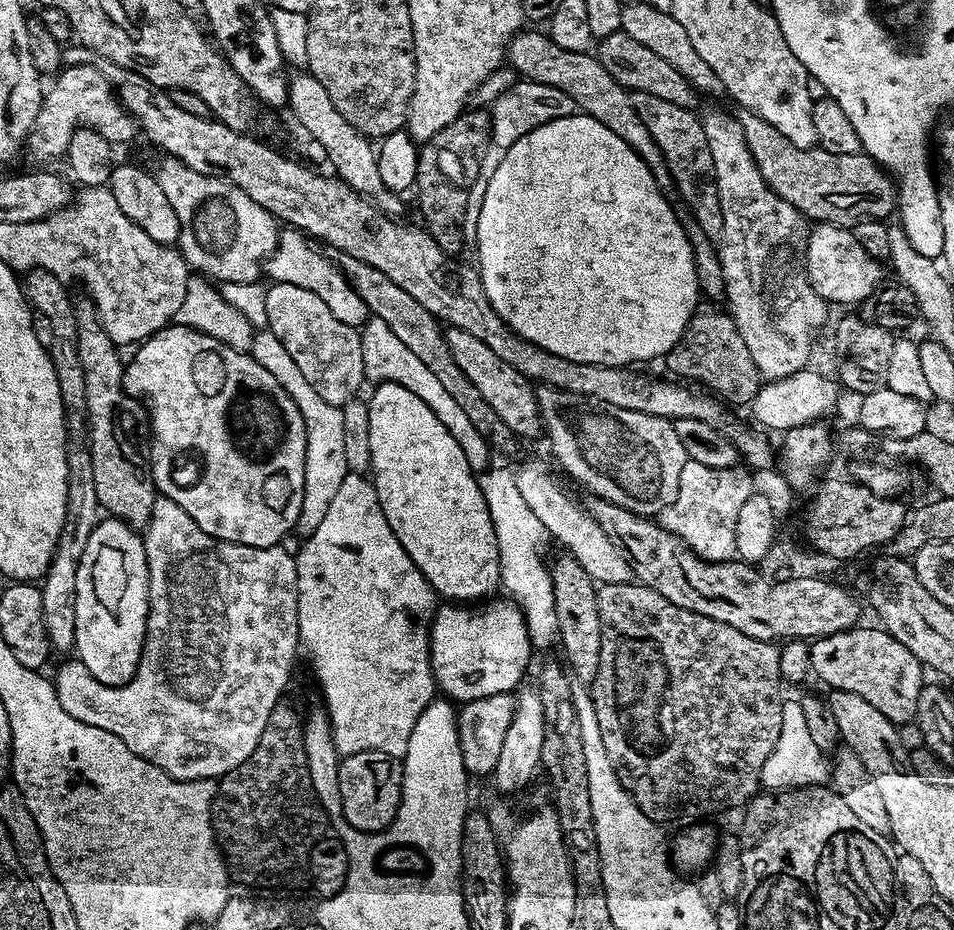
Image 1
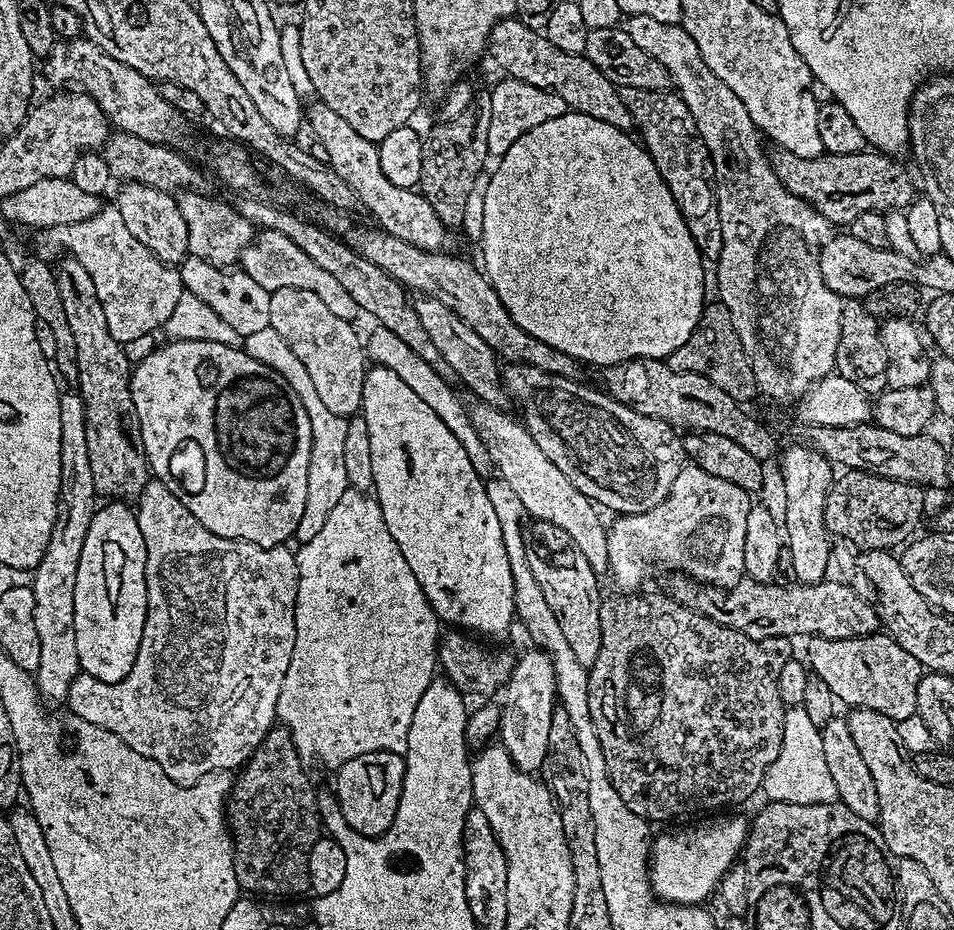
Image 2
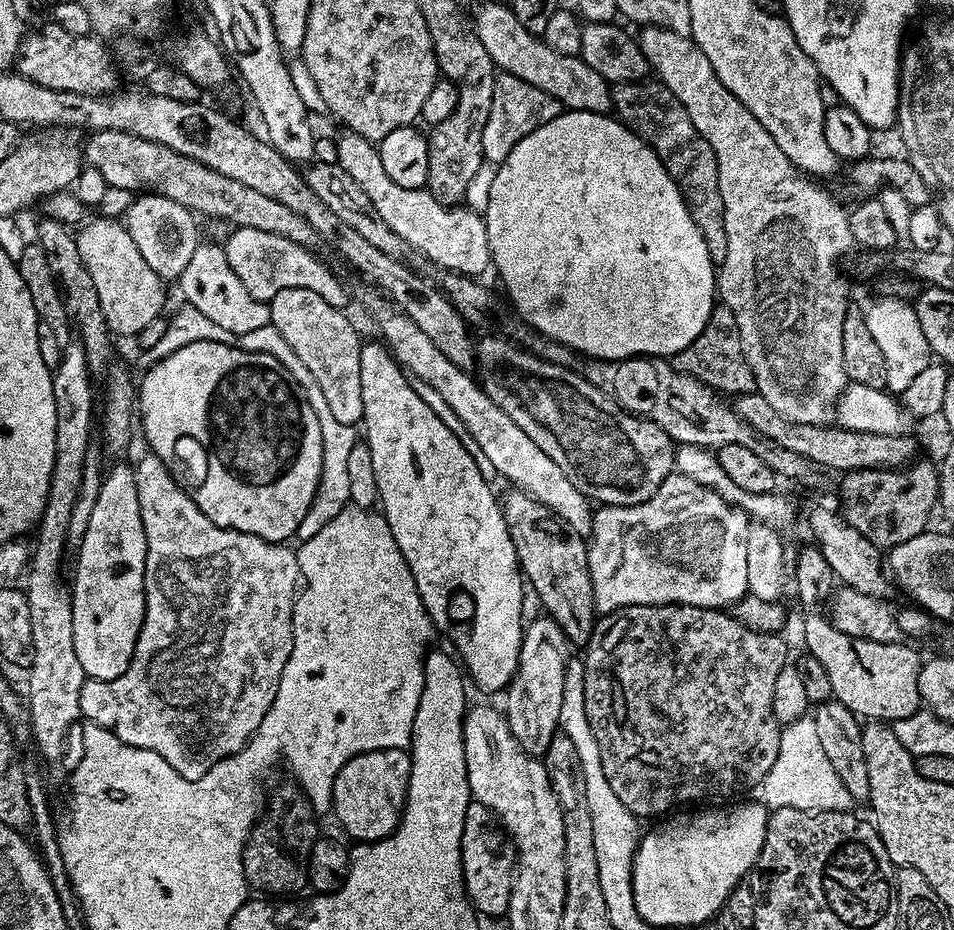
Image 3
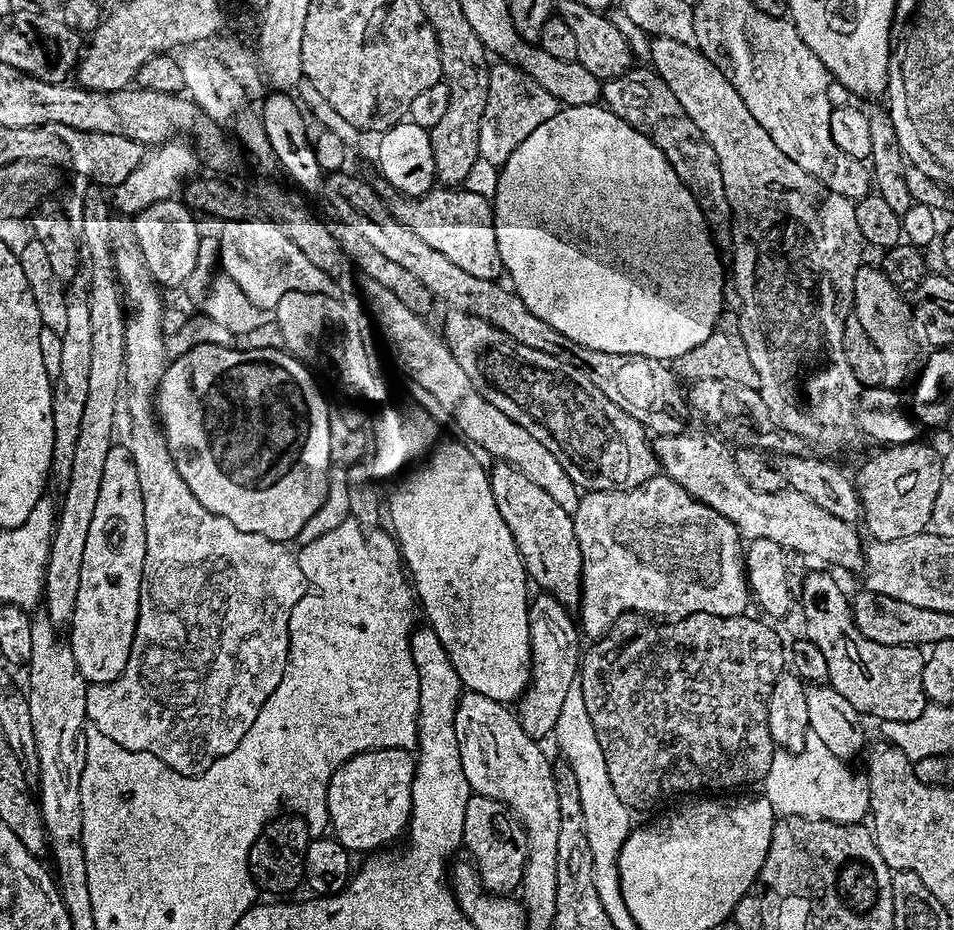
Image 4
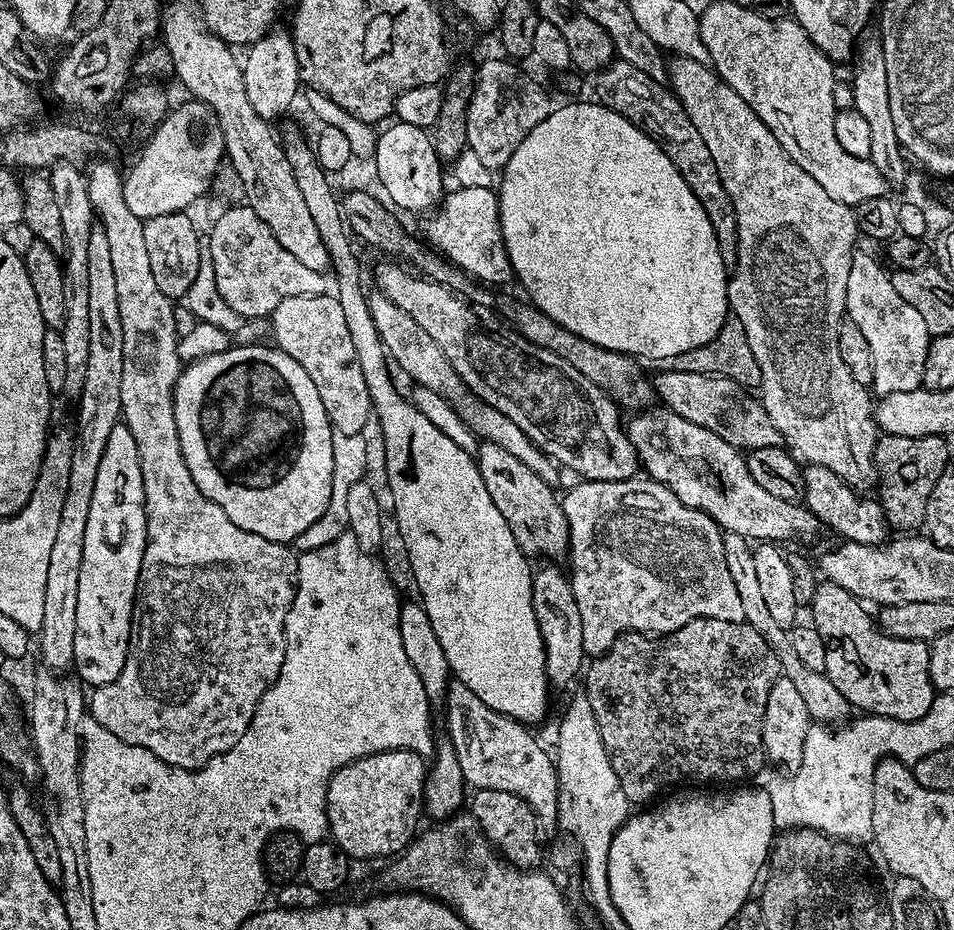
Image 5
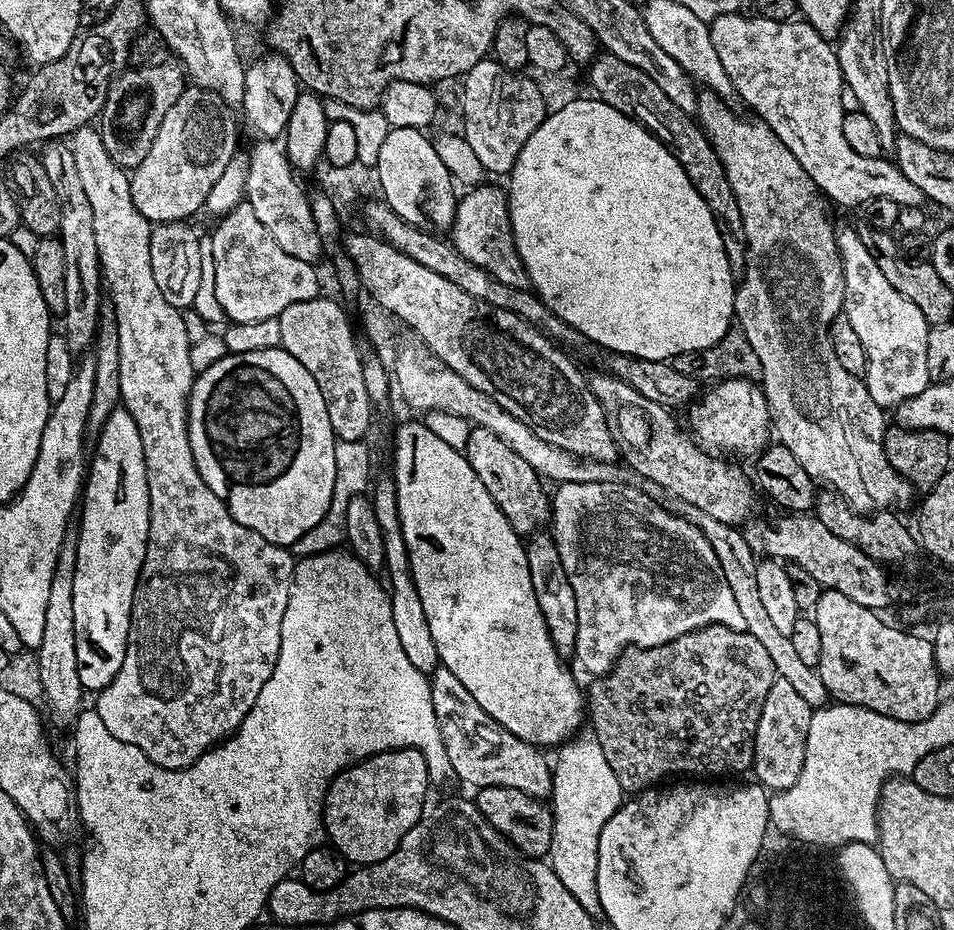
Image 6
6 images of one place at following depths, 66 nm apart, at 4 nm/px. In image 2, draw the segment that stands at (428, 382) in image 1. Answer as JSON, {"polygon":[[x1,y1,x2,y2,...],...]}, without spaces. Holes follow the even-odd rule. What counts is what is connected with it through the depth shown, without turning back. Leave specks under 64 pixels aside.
{"polygon":[[381,326,374,328,373,332,366,336,367,359,373,365,386,370,394,370,394,374,398,374,398,378,402,378,402,382,406,382,406,386,410,386,410,390,414,390,414,394,418,394,418,398,422,398,422,402,426,402,430,406,430,410,434,410,434,414,438,414,438,418,442,418,442,422,446,422,450,434,454,434,454,438,458,438,458,442,462,442,462,450,466,450,474,472,483,480,491,479,495,468,489,450,486,449,486,446,482,446,482,438,478,438,468,417,468,408,460,405,459,398,452,393,453,385,442,379,432,366,424,362,414,350,410,350,409,346,406,346,397,335]]}

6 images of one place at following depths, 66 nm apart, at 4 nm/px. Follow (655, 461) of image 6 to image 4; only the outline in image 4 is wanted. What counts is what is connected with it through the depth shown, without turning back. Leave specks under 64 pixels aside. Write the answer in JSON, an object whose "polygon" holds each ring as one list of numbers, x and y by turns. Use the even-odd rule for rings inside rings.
{"polygon":[[685,430,673,436,656,436,651,445,656,451,659,471,678,482,678,486,695,500,718,510,718,514,734,522,745,541,770,538,770,542,778,542,778,546,798,550,807,558,821,560,821,565,833,569,859,569,863,565,865,545,860,544,860,536,853,525,842,522,842,518,834,518,834,514,822,510,822,506,810,502,810,498,792,488,785,487,783,492,754,490,746,478,738,474,733,449,719,435,710,435,699,436]]}

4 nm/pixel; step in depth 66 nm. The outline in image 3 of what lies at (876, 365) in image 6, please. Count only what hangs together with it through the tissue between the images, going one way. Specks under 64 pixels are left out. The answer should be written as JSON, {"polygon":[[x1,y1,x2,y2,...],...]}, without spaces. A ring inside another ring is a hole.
{"polygon":[[876,298,869,307,863,309,867,329,870,330,874,341,882,350,886,360,886,382,887,391,893,394,902,394,922,370,933,359,933,352,922,334,921,323,918,322,918,314,911,303,904,300,890,300,887,298]]}

